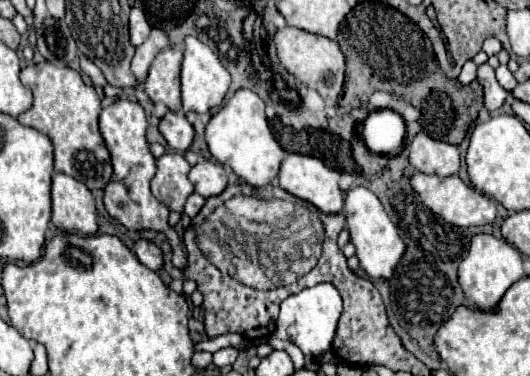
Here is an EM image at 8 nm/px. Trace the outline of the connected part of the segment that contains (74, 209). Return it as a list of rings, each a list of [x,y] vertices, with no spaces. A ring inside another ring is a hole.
[[[53,174],[53,226],[61,232],[97,234],[95,198],[85,184],[79,184],[67,174]]]

